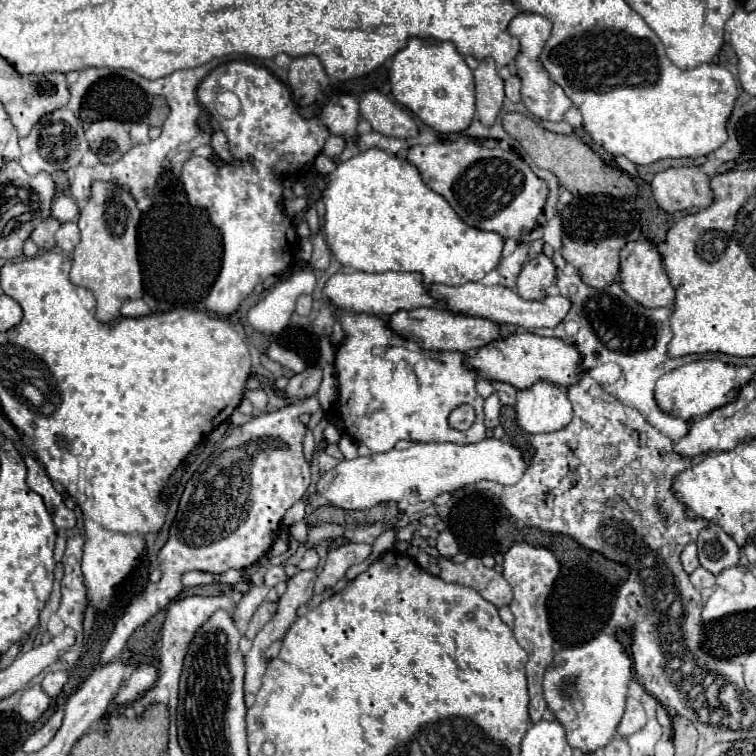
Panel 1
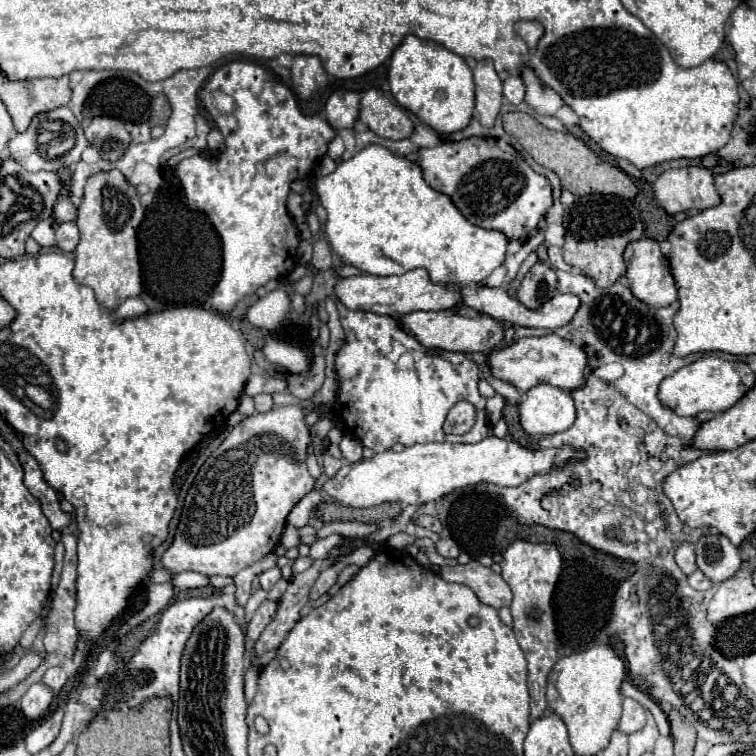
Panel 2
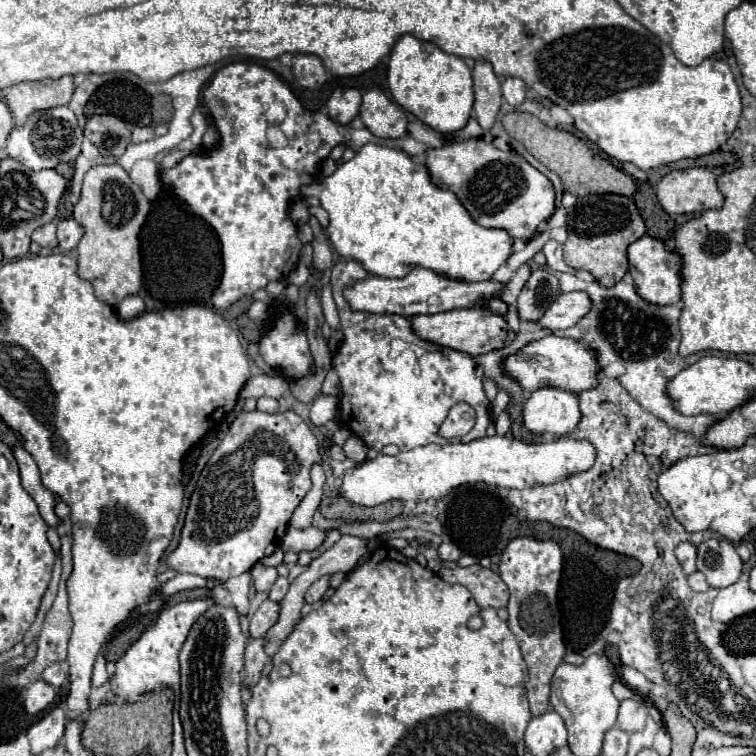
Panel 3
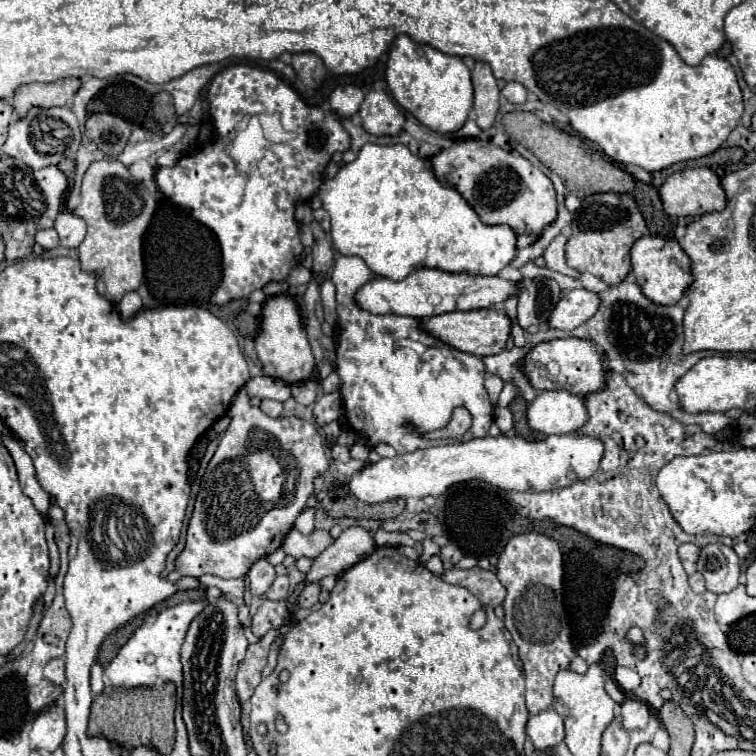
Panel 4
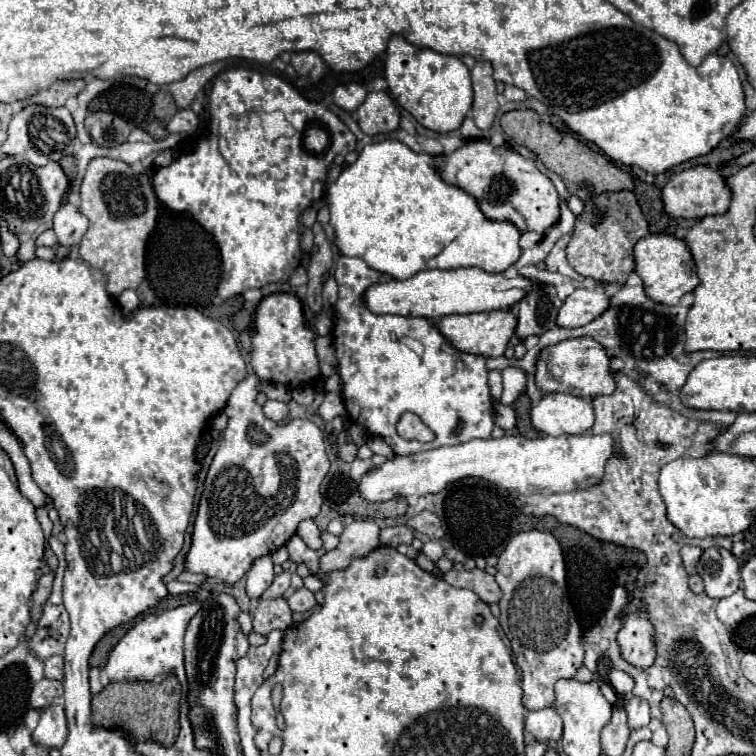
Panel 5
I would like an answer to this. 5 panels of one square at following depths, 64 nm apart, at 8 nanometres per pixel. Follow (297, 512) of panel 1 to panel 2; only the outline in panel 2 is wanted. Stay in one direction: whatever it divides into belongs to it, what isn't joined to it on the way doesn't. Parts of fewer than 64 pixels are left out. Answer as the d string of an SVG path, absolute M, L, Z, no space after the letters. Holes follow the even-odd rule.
M310 492L310 494L306 494L294 508L292 508L292 512L288 514L288 524L290 526L296 526L296 528L300 528L300 526L306 526L308 524L308 518L310 518L310 512L314 510L314 506L320 502L320 492Z

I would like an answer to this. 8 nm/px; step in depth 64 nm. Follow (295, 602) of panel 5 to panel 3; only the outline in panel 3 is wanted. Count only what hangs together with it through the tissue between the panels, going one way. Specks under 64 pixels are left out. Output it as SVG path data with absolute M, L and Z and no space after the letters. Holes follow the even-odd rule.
M330 574L324 576L324 578L320 578L320 580L316 580L316 582L308 588L308 592L306 592L306 602L308 602L308 604L318 602L318 600L324 596L324 592L328 590L328 586L330 586Z

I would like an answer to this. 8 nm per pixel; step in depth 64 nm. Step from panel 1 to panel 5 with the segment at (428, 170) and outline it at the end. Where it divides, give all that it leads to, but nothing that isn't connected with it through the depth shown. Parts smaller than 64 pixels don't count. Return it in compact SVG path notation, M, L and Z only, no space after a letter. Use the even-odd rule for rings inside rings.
M466 140L452 154L442 154L440 176L444 182L470 194L488 220L512 222L520 232L534 230L544 234L560 218L558 192L532 160L522 158L510 148L496 148L488 140Z

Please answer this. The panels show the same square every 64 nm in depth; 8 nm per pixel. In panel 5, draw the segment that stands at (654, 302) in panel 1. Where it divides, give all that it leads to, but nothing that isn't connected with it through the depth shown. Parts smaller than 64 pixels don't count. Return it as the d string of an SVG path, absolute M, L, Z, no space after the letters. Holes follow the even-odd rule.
M648 234L638 240L634 246L634 262L636 272L644 282L644 290L648 298L654 302L674 306L686 292L692 292L698 286L698 276L694 270L694 260L684 240L668 234Z

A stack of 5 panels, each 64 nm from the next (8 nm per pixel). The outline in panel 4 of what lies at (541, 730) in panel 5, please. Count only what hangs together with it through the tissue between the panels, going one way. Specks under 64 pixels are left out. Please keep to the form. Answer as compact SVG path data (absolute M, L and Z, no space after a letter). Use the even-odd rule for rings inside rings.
M552 708L544 710L536 716L530 716L530 720L526 724L526 734L530 736L530 740L538 752L548 752L564 740L562 718Z

